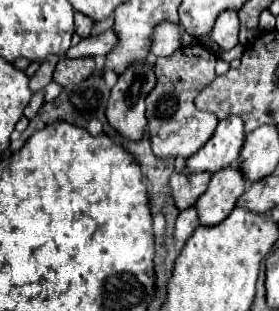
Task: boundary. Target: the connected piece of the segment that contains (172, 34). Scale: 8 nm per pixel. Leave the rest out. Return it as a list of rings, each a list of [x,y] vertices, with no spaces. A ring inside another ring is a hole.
[[[164,21],[158,23],[154,27],[154,35],[152,35],[152,43],[150,43],[150,53],[160,57],[160,55],[172,55],[174,51],[182,49],[182,33],[184,29],[178,23],[172,21]]]

